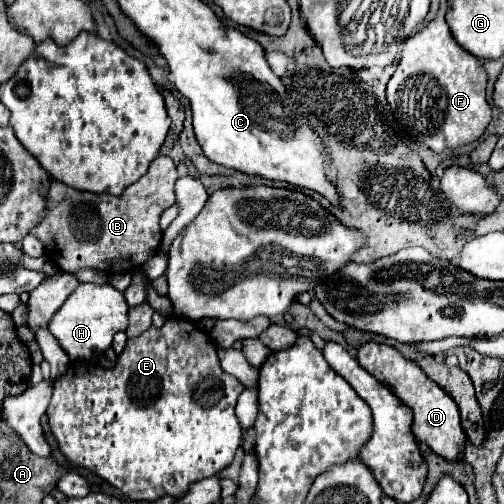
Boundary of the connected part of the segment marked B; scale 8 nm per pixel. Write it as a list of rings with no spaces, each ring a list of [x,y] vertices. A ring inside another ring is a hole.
[[[157,156],[147,174],[131,184],[121,196],[83,192],[83,206],[79,190],[55,180],[49,188],[47,216],[31,230],[31,234],[43,240],[47,260],[51,260],[61,272],[75,274],[83,268],[95,268],[115,274],[135,270],[159,252],[159,218],[175,204],[175,180],[177,168],[173,160],[169,156]]]

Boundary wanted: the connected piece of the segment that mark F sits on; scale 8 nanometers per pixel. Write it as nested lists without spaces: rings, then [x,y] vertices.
[[[441,4],[437,16],[405,40],[399,66],[387,84],[387,100],[415,142],[423,142],[433,152],[443,152],[483,136],[491,122],[485,88],[487,72],[483,62],[457,44],[445,22],[445,4]]]

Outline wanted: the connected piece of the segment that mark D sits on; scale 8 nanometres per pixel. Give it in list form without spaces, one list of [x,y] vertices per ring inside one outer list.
[[[367,342],[359,348],[357,360],[373,378],[377,378],[381,384],[391,388],[393,394],[415,412],[413,434],[419,442],[425,442],[427,446],[431,446],[431,450],[437,456],[445,458],[447,462],[459,462],[461,460],[461,452],[463,452],[461,446],[467,442],[467,436],[461,428],[457,404],[451,400],[449,394],[445,394],[433,380],[429,380],[425,376],[425,372],[415,362],[405,360],[393,346]]]

